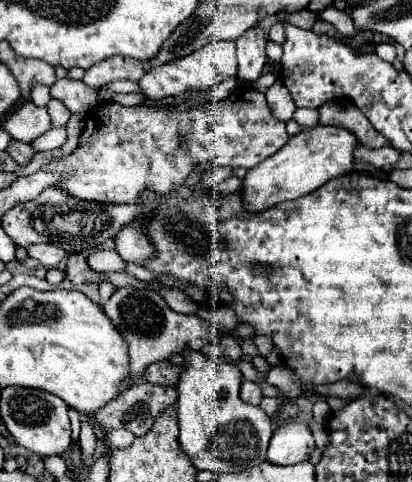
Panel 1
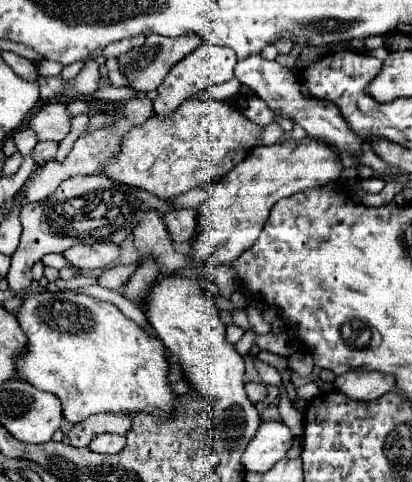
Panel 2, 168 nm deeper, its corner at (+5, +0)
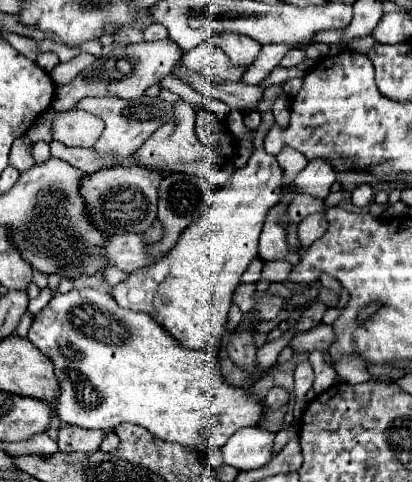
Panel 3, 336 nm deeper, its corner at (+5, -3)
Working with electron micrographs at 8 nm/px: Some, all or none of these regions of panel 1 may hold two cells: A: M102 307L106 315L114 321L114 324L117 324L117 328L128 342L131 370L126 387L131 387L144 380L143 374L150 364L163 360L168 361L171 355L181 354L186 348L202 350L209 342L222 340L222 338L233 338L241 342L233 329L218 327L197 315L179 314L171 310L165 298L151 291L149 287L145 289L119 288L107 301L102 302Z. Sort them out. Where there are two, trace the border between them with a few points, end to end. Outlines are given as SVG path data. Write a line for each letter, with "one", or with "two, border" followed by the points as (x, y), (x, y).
A: one

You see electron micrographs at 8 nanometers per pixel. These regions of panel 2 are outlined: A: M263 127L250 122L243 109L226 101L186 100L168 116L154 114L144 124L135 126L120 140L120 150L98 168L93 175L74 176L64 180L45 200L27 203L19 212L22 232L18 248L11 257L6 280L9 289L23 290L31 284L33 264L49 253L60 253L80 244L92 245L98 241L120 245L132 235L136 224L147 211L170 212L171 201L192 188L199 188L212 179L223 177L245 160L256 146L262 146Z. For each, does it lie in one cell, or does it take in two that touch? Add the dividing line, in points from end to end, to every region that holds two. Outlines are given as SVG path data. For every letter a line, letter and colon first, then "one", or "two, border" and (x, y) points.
A: two, border (96, 174), (104, 174), (116, 183), (143, 188), (170, 202)

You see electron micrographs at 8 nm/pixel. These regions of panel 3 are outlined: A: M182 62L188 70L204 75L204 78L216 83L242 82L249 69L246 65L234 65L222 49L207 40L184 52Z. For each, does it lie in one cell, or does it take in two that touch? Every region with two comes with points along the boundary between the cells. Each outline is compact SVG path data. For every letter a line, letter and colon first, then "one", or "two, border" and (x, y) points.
A: one

